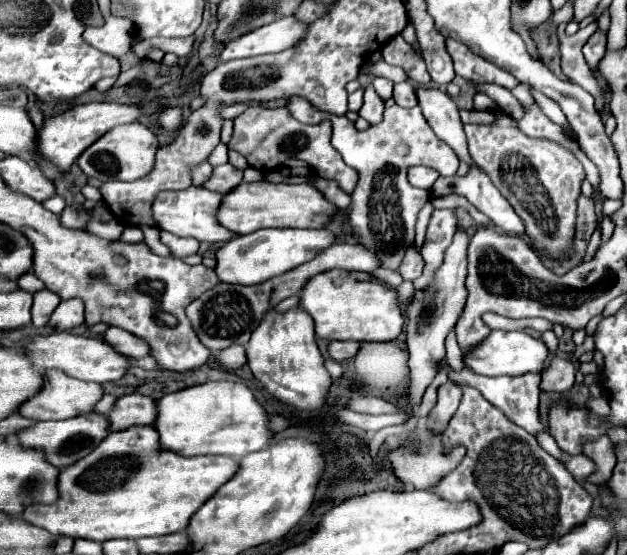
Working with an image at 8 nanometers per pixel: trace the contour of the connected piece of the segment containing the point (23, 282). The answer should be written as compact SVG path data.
M32 271L24 273L22 277L18 277L18 287L22 291L28 291L28 293L36 293L40 289L44 289L44 283L40 279L36 279L36 275Z

